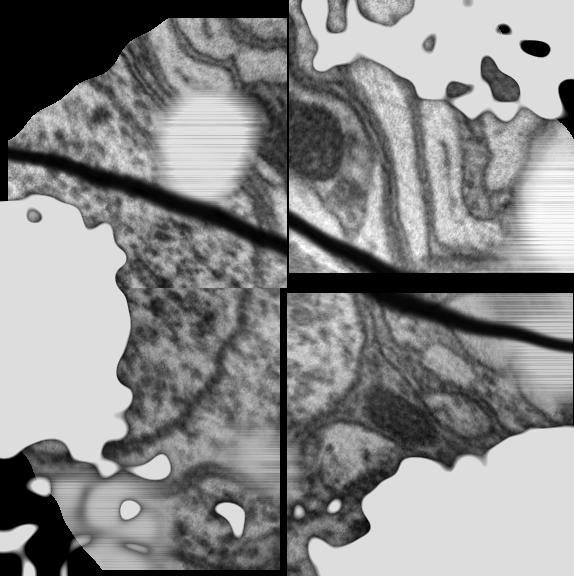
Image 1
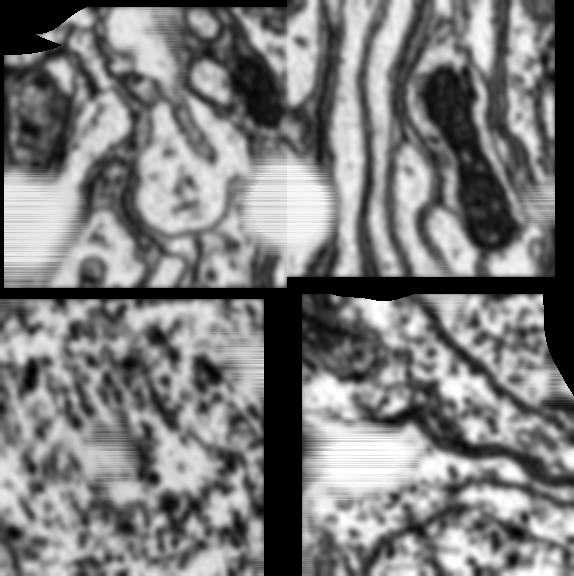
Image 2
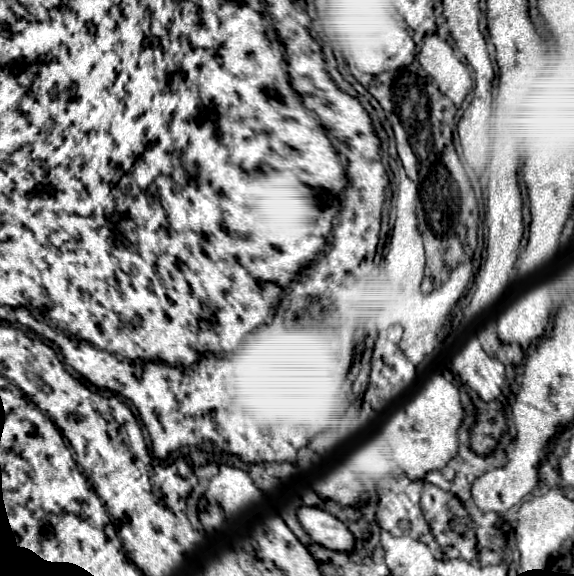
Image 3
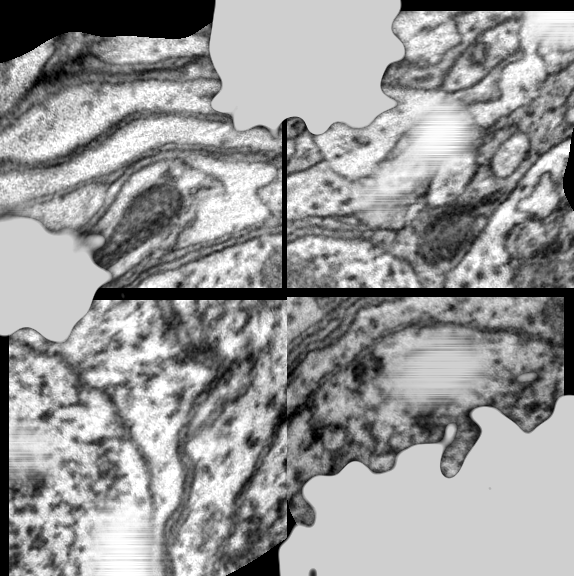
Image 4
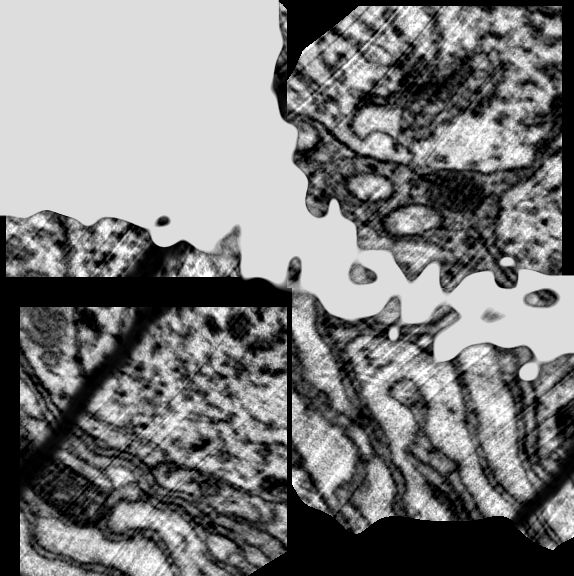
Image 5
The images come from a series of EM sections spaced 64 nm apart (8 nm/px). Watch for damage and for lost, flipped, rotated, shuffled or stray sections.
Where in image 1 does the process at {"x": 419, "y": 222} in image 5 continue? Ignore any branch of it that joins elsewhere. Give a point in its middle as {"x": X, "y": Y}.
{"x": 462, "y": 417}

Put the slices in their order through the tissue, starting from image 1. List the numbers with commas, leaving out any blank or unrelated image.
1, 3, 4, 2, 5

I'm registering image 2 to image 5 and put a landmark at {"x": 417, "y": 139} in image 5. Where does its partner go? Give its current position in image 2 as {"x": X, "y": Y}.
{"x": 265, "y": 23}

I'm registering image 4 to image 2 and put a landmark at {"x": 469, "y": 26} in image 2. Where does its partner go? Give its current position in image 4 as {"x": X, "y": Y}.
{"x": 233, "y": 204}

